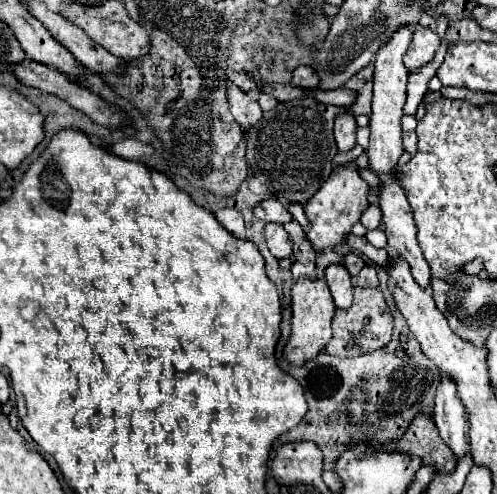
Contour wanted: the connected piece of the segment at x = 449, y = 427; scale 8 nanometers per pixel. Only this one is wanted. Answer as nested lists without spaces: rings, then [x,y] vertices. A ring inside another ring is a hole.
[[[441,375],[439,389],[435,395],[435,407],[433,407],[433,419],[439,427],[439,433],[443,441],[453,449],[453,453],[461,459],[467,453],[467,419],[463,403],[459,401],[455,381]]]

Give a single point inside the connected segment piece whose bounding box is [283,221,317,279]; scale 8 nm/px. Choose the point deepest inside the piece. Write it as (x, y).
(304, 264)

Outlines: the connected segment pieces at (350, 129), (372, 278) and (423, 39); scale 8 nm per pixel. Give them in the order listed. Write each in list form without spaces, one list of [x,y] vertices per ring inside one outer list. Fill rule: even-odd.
[[[349,109],[339,113],[339,117],[335,117],[335,141],[337,141],[339,153],[353,149],[355,131],[357,131],[357,123],[355,123],[355,117],[351,115]]]
[[[365,265],[365,269],[359,273],[357,277],[357,285],[359,287],[377,287],[377,273],[375,273],[375,267],[371,265]]]
[[[417,25],[415,33],[413,33],[413,41],[405,53],[405,67],[409,71],[417,71],[423,65],[427,65],[435,57],[439,43],[441,43],[441,39],[437,37],[435,31],[431,31],[429,27]]]

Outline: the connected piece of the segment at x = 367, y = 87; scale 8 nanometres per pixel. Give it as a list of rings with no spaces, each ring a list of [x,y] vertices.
[[[365,83],[361,87],[361,95],[359,95],[357,103],[351,107],[351,111],[355,115],[363,115],[363,113],[369,115],[369,111],[371,111],[371,83]]]

